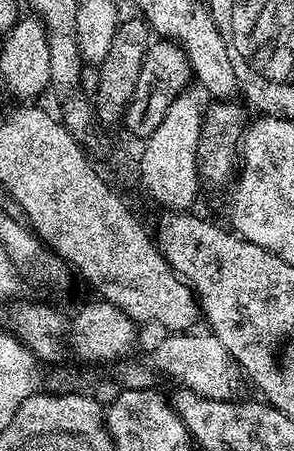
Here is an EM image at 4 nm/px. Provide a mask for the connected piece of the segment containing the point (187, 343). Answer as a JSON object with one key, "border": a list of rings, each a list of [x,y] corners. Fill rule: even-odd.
{"border":[[[171,332],[151,354],[151,362],[163,374],[168,374],[182,389],[197,392],[199,398],[229,402],[240,397],[238,362],[227,351],[225,344],[210,332]]]}

